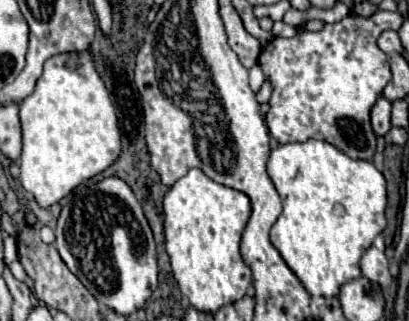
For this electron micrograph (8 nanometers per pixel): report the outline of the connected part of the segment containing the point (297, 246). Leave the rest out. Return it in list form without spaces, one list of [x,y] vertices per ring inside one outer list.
[[[306,140],[276,146],[268,158],[268,176],[284,204],[282,214],[270,230],[270,242],[312,296],[338,296],[338,290],[344,282],[360,276],[358,262],[364,250],[372,246],[374,238],[386,226],[384,210],[387,206],[387,186],[382,172],[378,172],[368,160],[348,158],[330,142]]]

